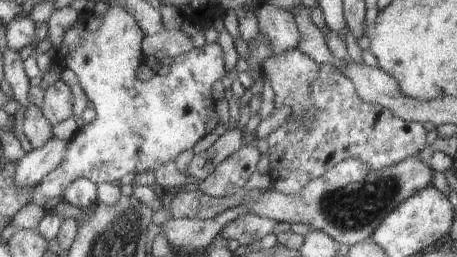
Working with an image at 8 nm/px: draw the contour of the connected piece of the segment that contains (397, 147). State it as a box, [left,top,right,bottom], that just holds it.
[265,63,427,194]

